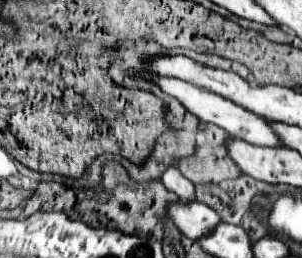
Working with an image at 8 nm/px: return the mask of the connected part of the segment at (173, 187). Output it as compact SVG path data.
M168 167L162 175L162 183L168 191L176 193L178 199L182 199L184 203L190 203L190 201L196 201L196 195L194 195L194 185L176 169L176 167Z

